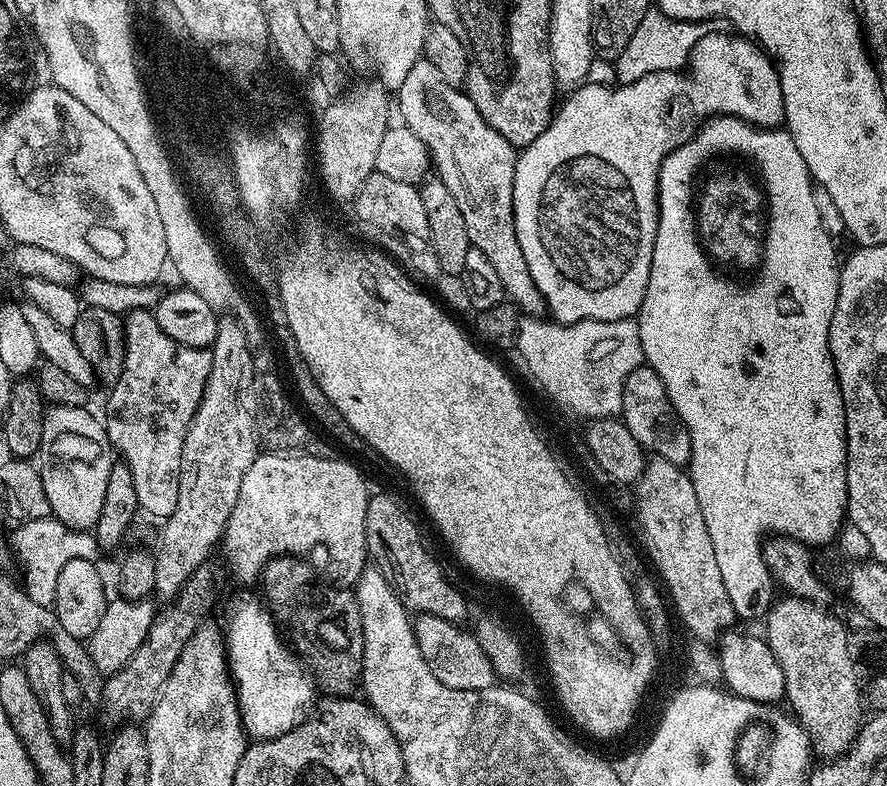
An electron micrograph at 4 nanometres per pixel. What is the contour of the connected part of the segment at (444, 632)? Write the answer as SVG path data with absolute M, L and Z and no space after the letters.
M421 612L415 617L412 632L416 636L416 645L422 658L430 666L434 678L442 682L442 686L450 686L454 690L482 690L493 687L498 677L490 666L490 658L486 658L486 650L482 650L469 629L467 632L460 627L464 626L455 620Z

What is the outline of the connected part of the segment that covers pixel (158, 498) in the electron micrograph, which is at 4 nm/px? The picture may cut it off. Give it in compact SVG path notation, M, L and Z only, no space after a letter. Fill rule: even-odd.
M151 311L127 313L124 369L111 385L108 413L103 413L102 419L113 449L134 478L134 494L138 494L141 509L152 516L167 518L177 505L183 440L202 402L210 368L209 349L182 346L166 338Z

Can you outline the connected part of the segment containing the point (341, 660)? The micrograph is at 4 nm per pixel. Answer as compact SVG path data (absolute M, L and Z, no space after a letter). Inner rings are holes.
M289 554L286 556L273 556L270 562L266 562L264 571L262 573L262 581L264 580L264 588L268 591L268 596L272 599L271 607L274 609L275 615L288 623L288 632L292 635L292 641L290 640L291 647L294 649L297 656L300 657L301 661L306 665L313 681L321 689L325 688L327 695L332 698L348 698L353 695L352 692L357 691L358 685L360 684L360 672L364 669L364 635L362 634L362 618L360 617L360 611L358 610L358 602L356 601L356 593L351 587L348 586L331 586L332 588L327 588L324 584L319 584L316 581L316 572L307 564L307 559L301 558L296 554Z

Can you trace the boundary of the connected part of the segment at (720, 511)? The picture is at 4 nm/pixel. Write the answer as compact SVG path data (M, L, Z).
M718 116L705 120L696 129L692 139L678 146L664 159L658 174L660 213L654 238L650 282L646 286L646 298L642 298L638 313L640 345L647 367L655 370L658 378L662 378L672 410L679 414L680 421L690 434L690 458L686 471L694 482L698 506L702 506L702 522L706 522L706 530L714 546L714 559L718 561L718 571L722 573L722 582L726 585L726 594L730 594L730 604L734 606L741 621L755 621L754 613L764 616L774 603L774 581L764 565L762 537L765 534L779 534L809 546L828 544L831 540L833 543L845 523L848 511L846 410L842 390L838 386L838 374L834 370L834 358L828 352L828 327L838 302L841 265L838 260L836 264L836 248L824 229L815 191L817 189L808 173L806 162L802 162L802 154L798 154L798 146L794 146L787 130L783 127L757 128L755 124L739 120L736 116Z

